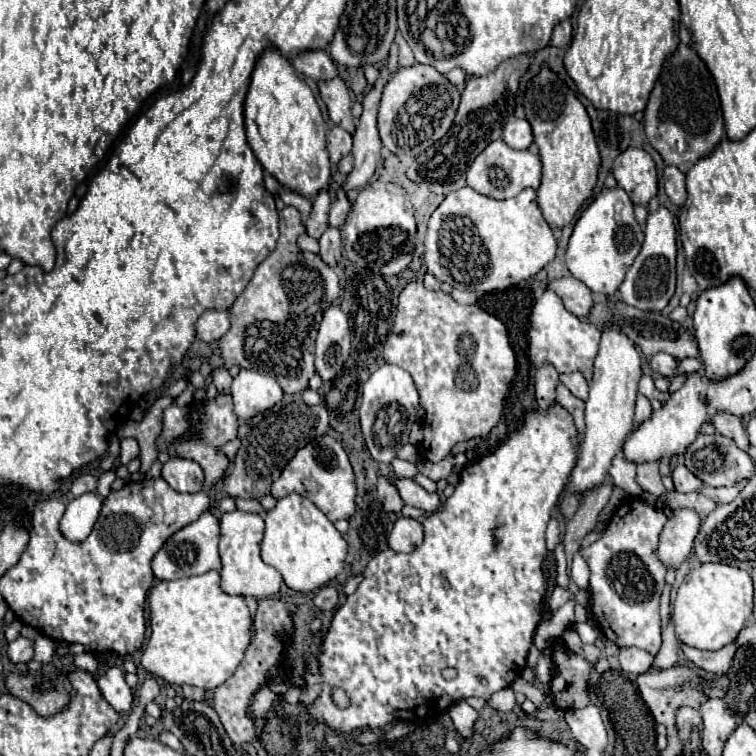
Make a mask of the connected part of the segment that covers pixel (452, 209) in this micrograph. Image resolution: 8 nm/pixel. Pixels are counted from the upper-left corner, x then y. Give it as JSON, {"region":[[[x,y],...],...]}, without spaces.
{"region":[[[463,187],[449,193],[429,219],[425,265],[439,281],[481,297],[531,279],[553,261],[555,251],[553,231],[541,215],[533,189],[497,203],[471,187]]]}

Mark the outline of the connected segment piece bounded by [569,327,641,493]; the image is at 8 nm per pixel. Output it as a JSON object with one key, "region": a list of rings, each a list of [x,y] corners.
{"region":[[[607,327],[601,335],[589,399],[585,403],[587,431],[577,455],[577,465],[571,471],[571,479],[569,479],[571,491],[583,493],[603,483],[611,459],[617,453],[621,453],[623,441],[627,439],[629,431],[633,431],[633,409],[635,409],[639,379],[641,379],[641,361],[633,341],[621,335],[615,327]]]}

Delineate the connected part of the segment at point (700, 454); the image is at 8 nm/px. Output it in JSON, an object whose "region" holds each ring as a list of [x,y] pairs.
{"region":[[[701,433],[687,449],[685,465],[709,487],[729,487],[739,479],[749,479],[755,471],[751,457],[719,433]]]}

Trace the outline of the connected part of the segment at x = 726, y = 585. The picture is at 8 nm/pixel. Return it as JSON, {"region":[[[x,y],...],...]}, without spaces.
{"region":[[[701,563],[685,577],[673,601],[677,639],[689,647],[719,651],[733,643],[753,613],[753,583],[747,571],[723,563]]]}

